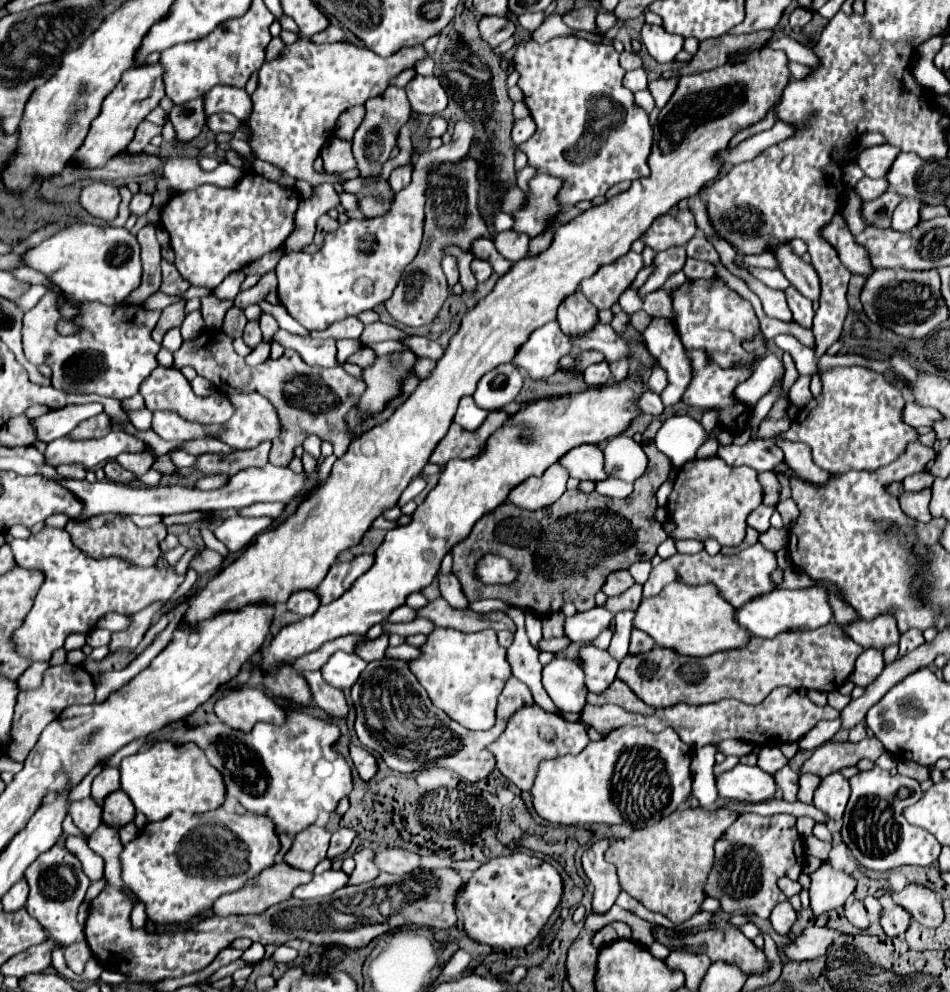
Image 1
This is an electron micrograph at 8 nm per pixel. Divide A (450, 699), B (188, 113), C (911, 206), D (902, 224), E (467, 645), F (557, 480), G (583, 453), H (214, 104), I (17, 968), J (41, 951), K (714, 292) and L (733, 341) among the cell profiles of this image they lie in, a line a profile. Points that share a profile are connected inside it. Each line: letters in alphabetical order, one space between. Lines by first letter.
A E
B
C D
F
G
H
I J
K L

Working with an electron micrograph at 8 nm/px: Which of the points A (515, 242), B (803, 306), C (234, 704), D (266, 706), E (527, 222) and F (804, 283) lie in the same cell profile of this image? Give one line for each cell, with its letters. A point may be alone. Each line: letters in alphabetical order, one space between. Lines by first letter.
A
B
C D
E
F

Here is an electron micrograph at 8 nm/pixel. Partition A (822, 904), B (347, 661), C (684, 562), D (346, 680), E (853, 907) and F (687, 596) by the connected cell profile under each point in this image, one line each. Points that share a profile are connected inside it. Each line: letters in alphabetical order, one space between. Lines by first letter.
A
B D
C
E
F

